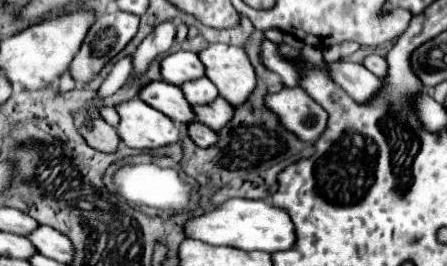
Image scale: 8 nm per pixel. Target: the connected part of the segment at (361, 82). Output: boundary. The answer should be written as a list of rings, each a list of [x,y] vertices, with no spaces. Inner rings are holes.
[[[331,62],[327,64],[329,74],[335,84],[339,84],[355,102],[369,102],[375,98],[377,92],[381,92],[383,80],[377,78],[373,72],[369,72],[361,64],[353,62]]]

